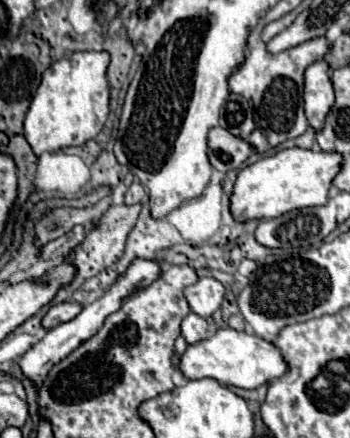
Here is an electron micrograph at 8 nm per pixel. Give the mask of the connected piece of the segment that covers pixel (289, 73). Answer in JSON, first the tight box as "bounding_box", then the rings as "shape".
{"bounding_box":[228,23,328,147],"shape":[[[260,23],[250,31],[248,41],[246,41],[246,59],[242,65],[234,69],[234,73],[228,79],[228,85],[232,93],[250,97],[250,101],[256,107],[256,113],[266,123],[266,127],[258,127],[258,129],[262,131],[262,135],[268,139],[272,147],[278,147],[280,143],[288,139],[300,137],[310,127],[306,123],[304,105],[302,105],[304,69],[316,59],[322,59],[326,51],[328,51],[326,37],[316,37],[310,43],[302,43],[300,47],[272,55],[266,49],[266,43],[260,38]]]}

